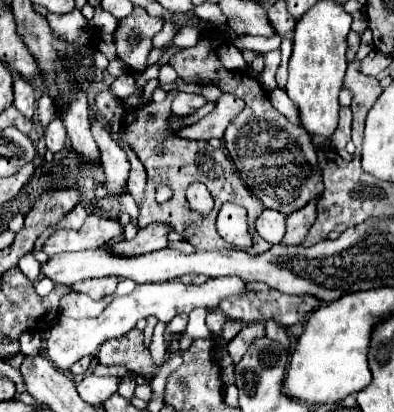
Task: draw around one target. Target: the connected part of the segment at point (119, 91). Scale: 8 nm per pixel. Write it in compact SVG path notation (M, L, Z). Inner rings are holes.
M121 75L121 83L113 83L111 89L113 89L115 95L121 97L121 99L127 99L127 97L131 97L131 95L137 93L137 85L135 85L133 75Z

